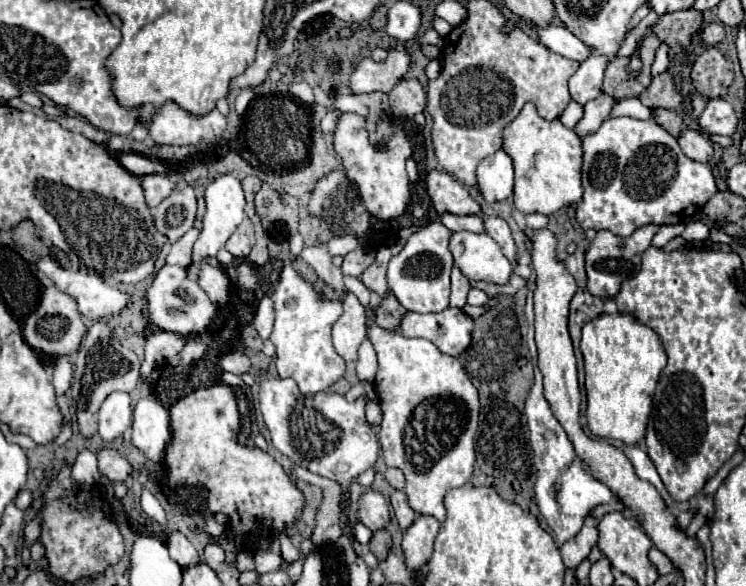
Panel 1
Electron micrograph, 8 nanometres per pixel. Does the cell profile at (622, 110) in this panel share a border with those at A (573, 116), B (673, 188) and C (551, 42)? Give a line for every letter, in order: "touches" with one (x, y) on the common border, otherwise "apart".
A: apart
B: touches (631, 117)
C: apart

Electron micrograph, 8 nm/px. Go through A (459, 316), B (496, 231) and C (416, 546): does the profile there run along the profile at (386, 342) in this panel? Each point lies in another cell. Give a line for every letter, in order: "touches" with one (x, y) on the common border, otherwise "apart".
A: touches (431, 342)
B: apart
C: touches (431, 516)

